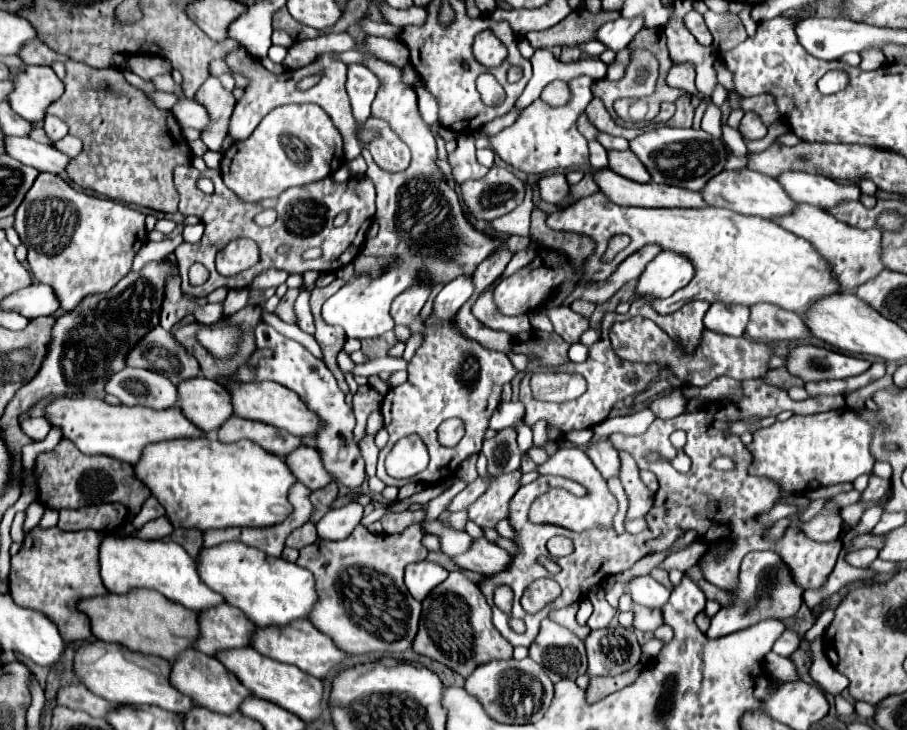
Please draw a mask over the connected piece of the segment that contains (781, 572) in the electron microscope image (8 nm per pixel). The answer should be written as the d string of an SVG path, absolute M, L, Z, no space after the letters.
M751 552L745 556L741 564L741 586L737 586L737 592L733 592L735 604L721 608L713 618L711 626L707 630L709 638L721 638L725 634L737 632L749 624L755 624L765 618L777 618L785 620L795 616L795 612L801 606L801 588L789 580L789 568L785 568L783 560L775 552Z

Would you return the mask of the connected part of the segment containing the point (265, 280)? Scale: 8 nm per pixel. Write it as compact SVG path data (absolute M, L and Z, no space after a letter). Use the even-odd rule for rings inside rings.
M269 268L269 270L263 270L259 272L253 282L247 286L249 290L257 290L257 292L263 292L265 288L271 288L271 286L281 286L285 280L287 280L287 272L281 272L281 270L275 270L275 268Z

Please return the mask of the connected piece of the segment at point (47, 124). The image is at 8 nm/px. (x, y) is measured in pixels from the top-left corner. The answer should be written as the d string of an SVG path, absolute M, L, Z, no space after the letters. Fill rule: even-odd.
M46 116L44 119L43 129L53 142L61 140L61 138L67 134L67 130L69 130L67 124L56 116Z

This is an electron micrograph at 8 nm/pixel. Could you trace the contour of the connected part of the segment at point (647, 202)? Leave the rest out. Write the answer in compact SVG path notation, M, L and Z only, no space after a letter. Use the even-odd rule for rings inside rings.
M609 168L597 170L595 180L599 190L607 194L609 200L621 206L641 206L641 208L707 208L701 192L687 188L665 186L665 184L639 184L615 174Z

